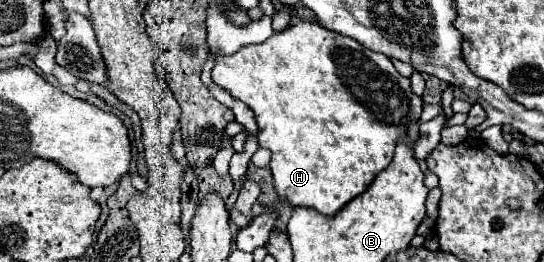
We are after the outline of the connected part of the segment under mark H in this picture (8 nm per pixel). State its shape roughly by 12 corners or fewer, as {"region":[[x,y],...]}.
{"region":[[302,21],[218,57],[280,207],[328,217],[390,165],[412,93]]}

